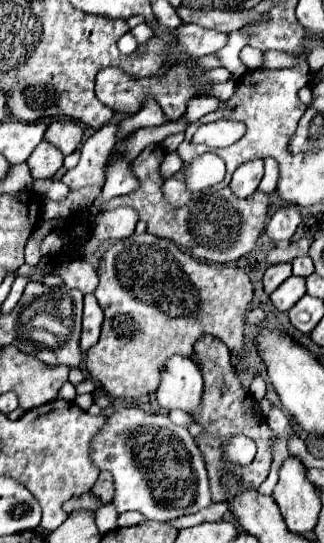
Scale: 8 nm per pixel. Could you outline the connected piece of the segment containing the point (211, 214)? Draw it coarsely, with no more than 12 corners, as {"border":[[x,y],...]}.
{"border":[[160,144],[132,164],[140,190],[136,208],[148,234],[196,260],[236,262],[266,228],[270,196],[226,186],[174,208]]}

